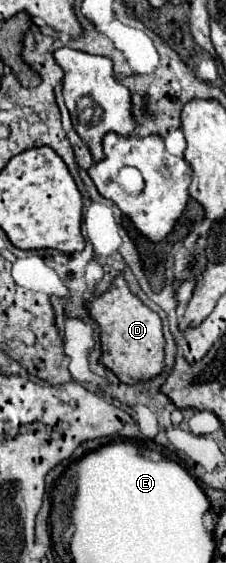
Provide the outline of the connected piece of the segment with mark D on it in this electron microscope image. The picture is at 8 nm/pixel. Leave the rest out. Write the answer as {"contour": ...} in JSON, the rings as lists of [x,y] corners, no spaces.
{"contour":[[[117,275],[103,295],[89,301],[89,317],[99,325],[101,333],[101,365],[111,369],[119,381],[135,383],[137,379],[151,379],[163,369],[163,331],[161,319],[145,307],[127,287],[125,279]]]}

